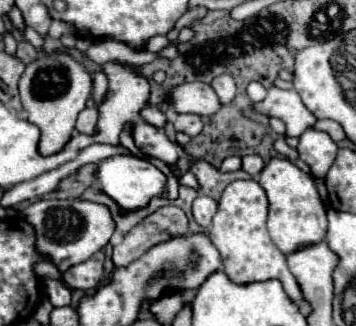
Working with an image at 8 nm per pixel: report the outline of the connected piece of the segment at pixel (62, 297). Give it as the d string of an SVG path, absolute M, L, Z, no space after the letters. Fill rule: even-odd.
M42 279L42 281L44 281L44 287L46 287L46 293L50 297L50 303L54 307L70 305L70 291L66 287L62 287L60 281L54 281L54 279Z

